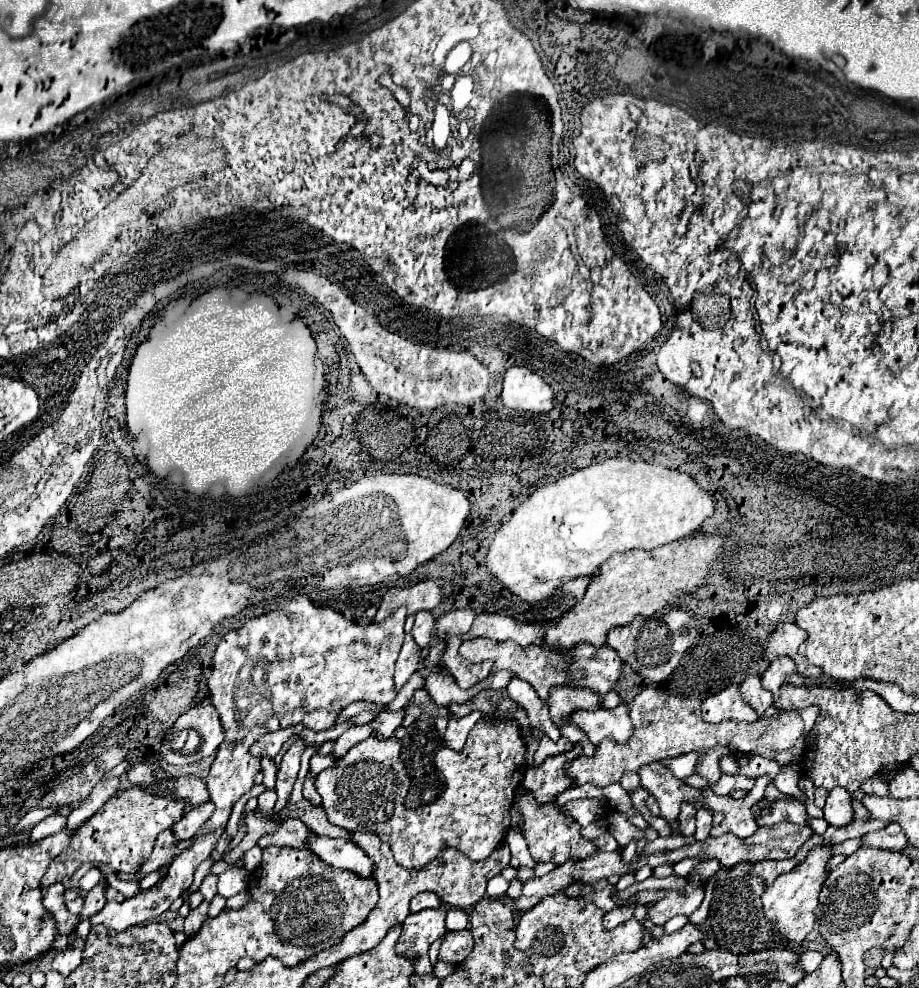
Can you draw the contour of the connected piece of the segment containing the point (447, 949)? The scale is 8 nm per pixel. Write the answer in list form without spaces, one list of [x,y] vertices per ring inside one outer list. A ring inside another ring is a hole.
[[[469,929],[463,931],[449,931],[439,949],[439,961],[447,963],[461,963],[473,951],[473,935]]]

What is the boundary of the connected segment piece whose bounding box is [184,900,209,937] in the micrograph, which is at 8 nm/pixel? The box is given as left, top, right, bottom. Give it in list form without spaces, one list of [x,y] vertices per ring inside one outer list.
[[[203,901],[197,908],[192,909],[185,918],[184,933],[190,937],[193,936],[201,928],[201,925],[207,919],[209,903]]]

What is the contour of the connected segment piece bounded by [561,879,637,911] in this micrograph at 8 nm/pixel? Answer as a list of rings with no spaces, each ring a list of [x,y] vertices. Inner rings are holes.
[[[599,879],[595,883],[579,883],[579,881],[575,881],[569,887],[565,887],[561,893],[565,897],[585,899],[585,901],[593,903],[595,907],[603,909],[603,911],[611,911],[611,909],[621,907],[621,905],[637,905],[637,901],[633,897],[629,897],[625,901],[613,897],[613,891],[615,891],[615,887],[607,879]]]

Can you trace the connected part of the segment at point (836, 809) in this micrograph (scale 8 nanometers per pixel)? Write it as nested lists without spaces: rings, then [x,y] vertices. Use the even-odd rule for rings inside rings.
[[[835,787],[833,791],[829,791],[823,813],[825,813],[825,821],[833,827],[849,825],[855,819],[855,815],[853,815],[853,797],[843,787]]]

